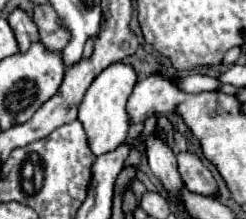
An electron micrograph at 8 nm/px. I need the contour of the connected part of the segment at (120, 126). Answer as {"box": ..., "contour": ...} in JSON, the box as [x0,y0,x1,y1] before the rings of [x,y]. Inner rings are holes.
{"box":[78,63,136,157],"contour":[[[114,63],[114,65],[108,65],[86,89],[84,99],[78,107],[78,121],[86,131],[92,155],[98,157],[98,155],[110,153],[126,141],[128,127],[130,127],[128,115],[126,115],[126,99],[132,93],[134,85],[136,85],[134,69],[124,63]]]}

